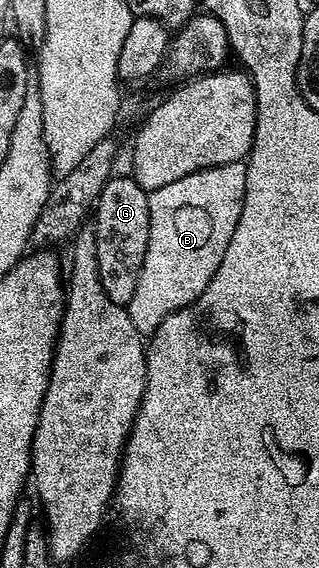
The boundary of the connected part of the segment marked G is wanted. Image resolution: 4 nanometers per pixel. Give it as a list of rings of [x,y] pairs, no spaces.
[[[115,174],[104,183],[98,195],[92,222],[96,233],[96,257],[100,261],[100,285],[104,285],[108,301],[116,301],[116,305],[126,308],[132,301],[132,293],[136,293],[144,253],[148,253],[150,214],[147,191],[129,174]]]

